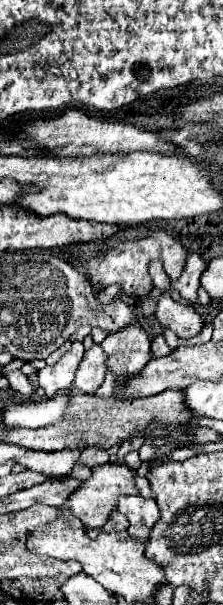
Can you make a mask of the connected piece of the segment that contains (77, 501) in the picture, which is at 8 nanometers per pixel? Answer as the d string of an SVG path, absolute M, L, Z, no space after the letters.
M105 463L105 465L97 465L93 469L93 475L83 481L67 499L67 507L73 511L73 515L77 519L81 519L81 523L91 529L91 527L103 527L109 513L117 509L117 495L133 495L137 493L135 481L133 481L135 473L121 465L121 463Z

